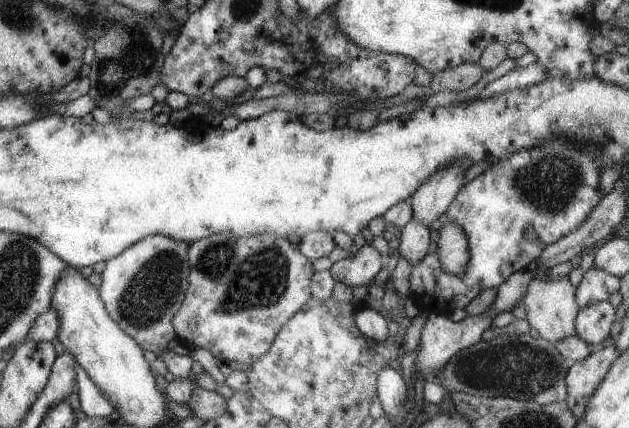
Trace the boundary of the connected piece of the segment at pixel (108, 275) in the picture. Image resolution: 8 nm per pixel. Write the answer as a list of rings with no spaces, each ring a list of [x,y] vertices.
[[[150,235],[126,247],[118,256],[106,262],[101,272],[101,284],[96,290],[97,295],[109,319],[137,345],[149,344],[163,349],[175,338],[172,319],[181,307],[188,288],[189,266],[185,266],[187,264],[185,250],[187,250],[185,242],[162,235]]]

